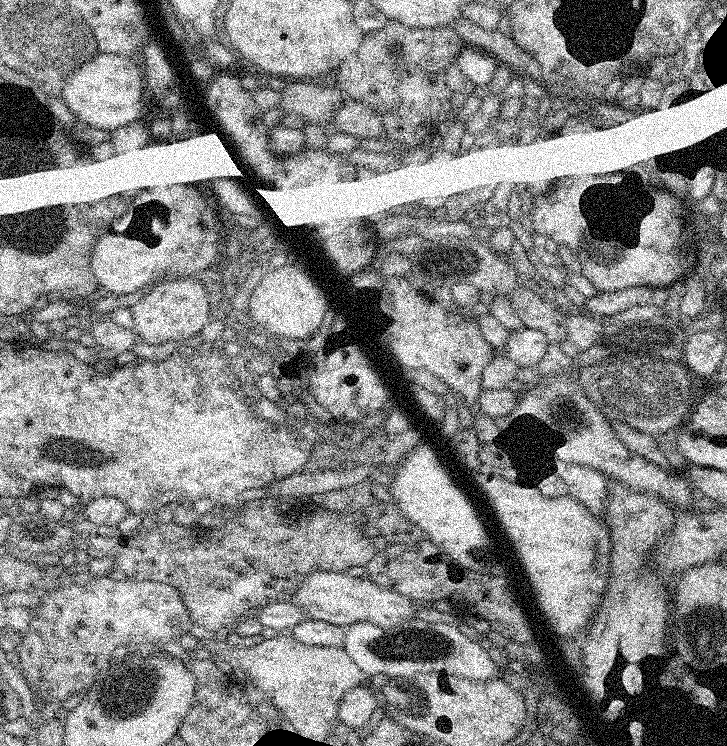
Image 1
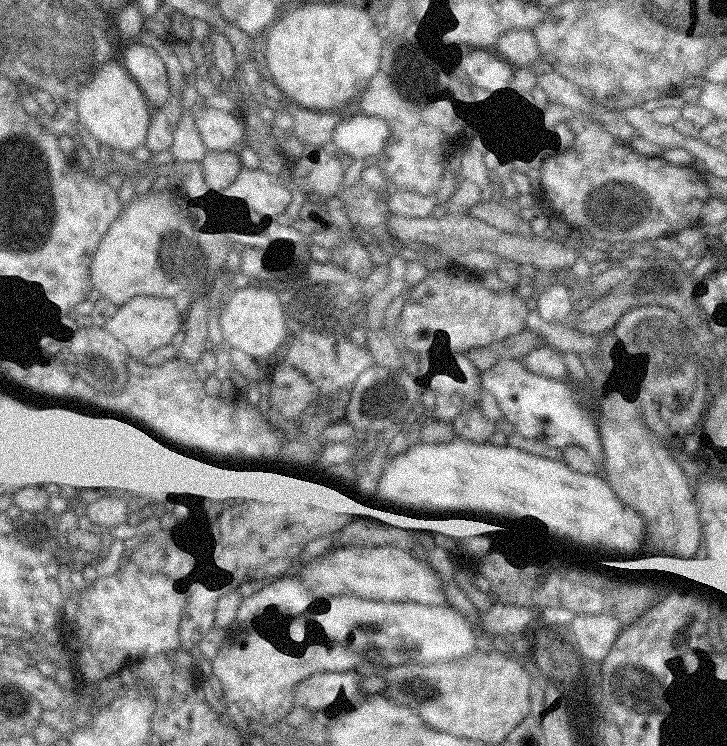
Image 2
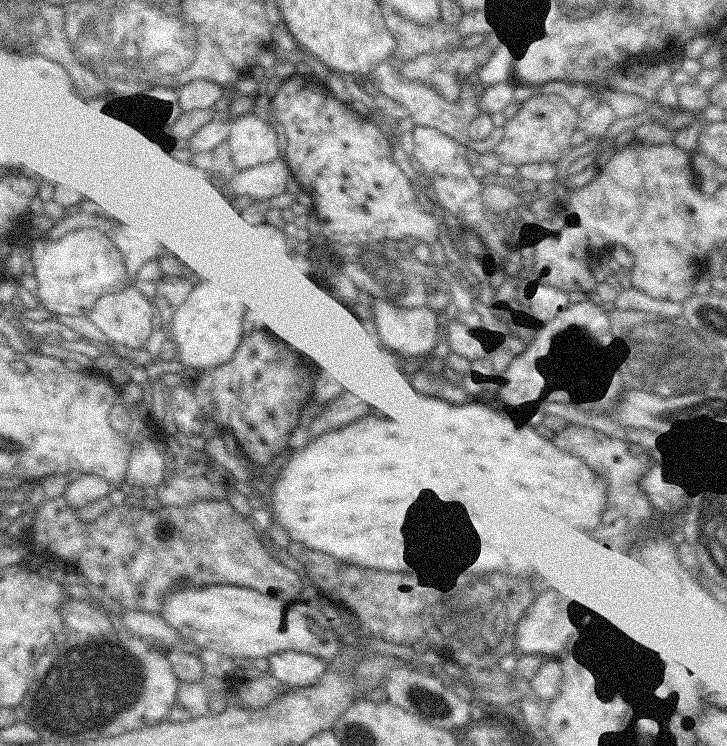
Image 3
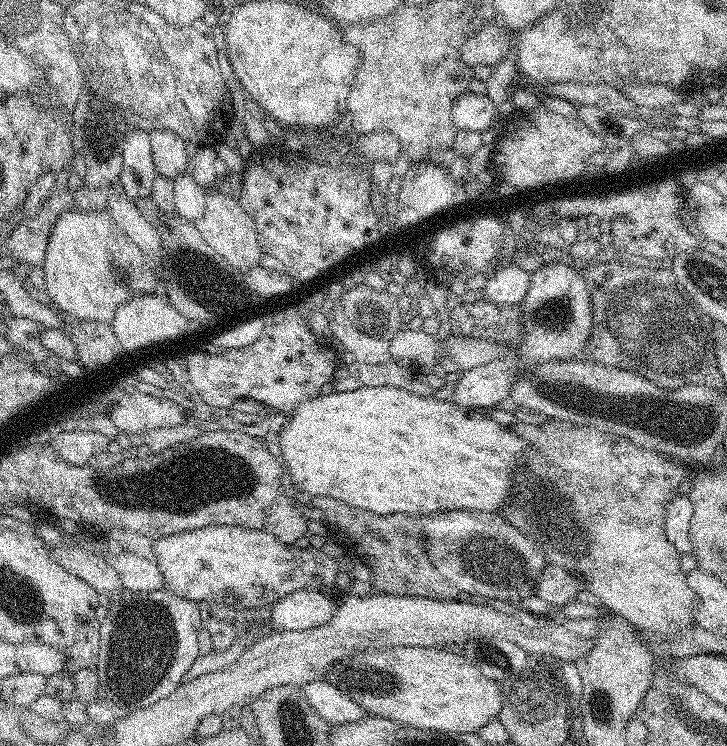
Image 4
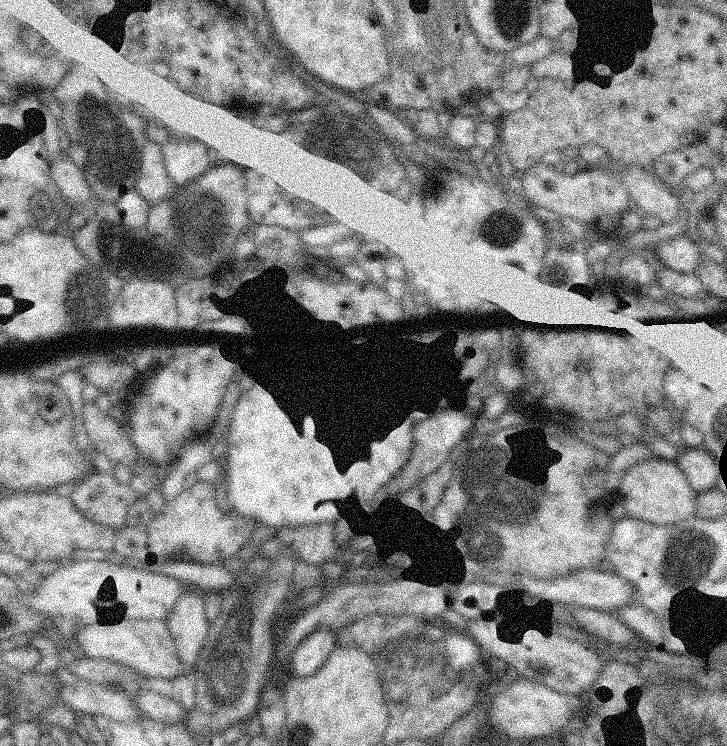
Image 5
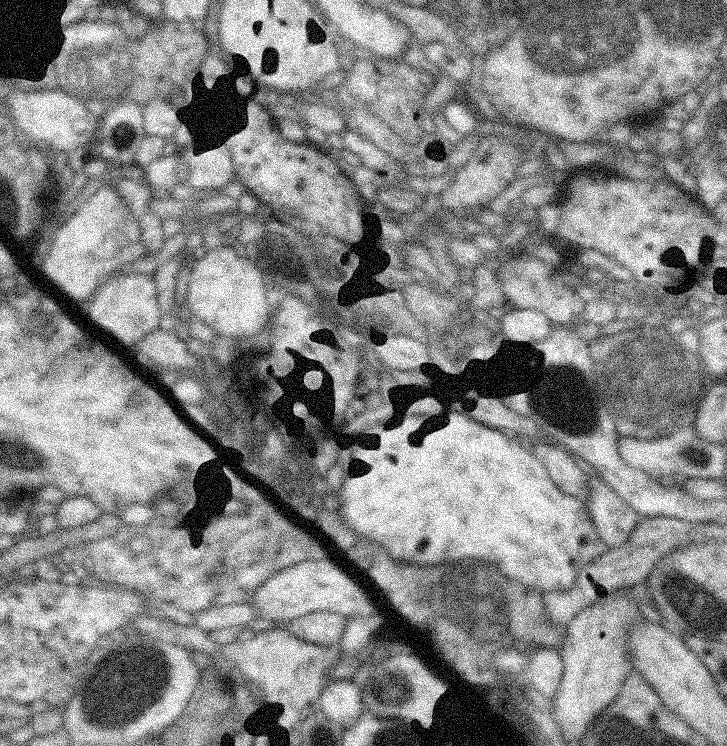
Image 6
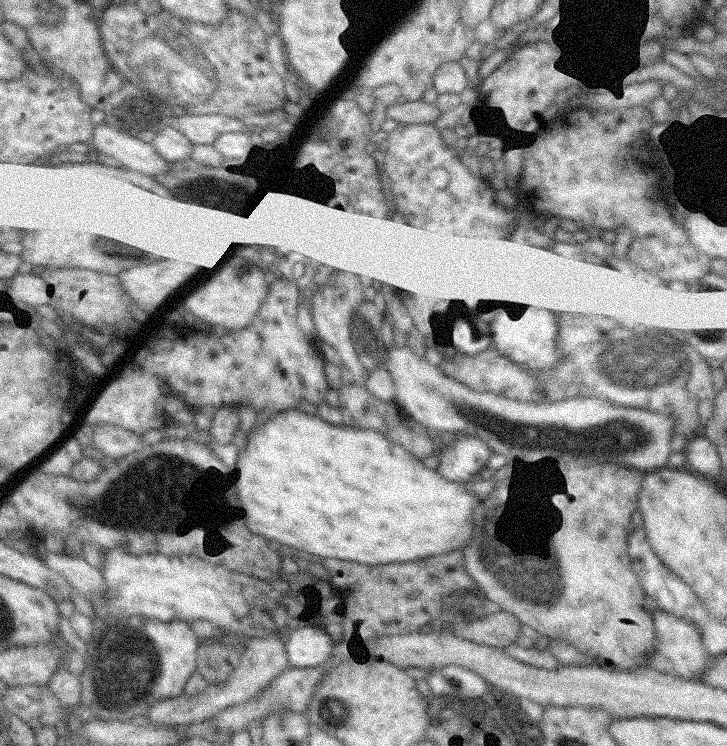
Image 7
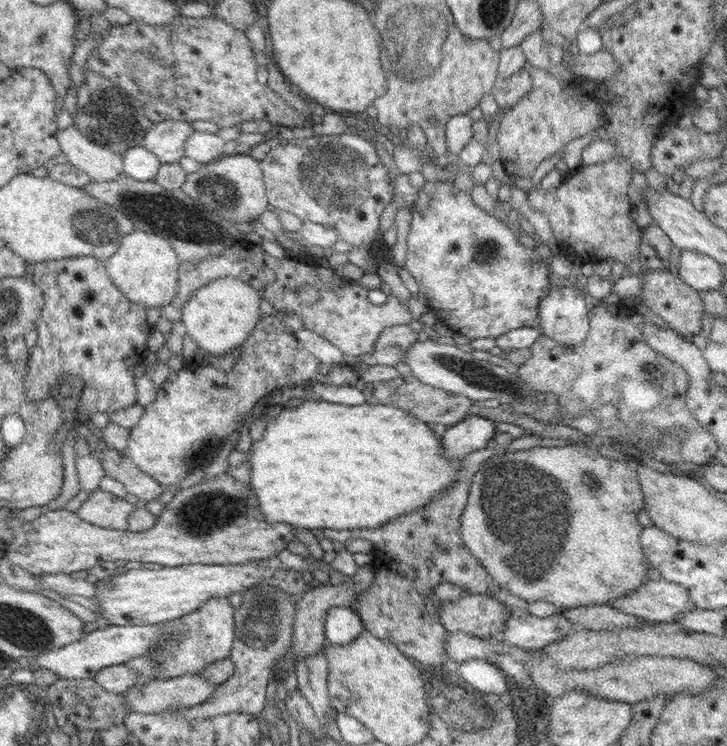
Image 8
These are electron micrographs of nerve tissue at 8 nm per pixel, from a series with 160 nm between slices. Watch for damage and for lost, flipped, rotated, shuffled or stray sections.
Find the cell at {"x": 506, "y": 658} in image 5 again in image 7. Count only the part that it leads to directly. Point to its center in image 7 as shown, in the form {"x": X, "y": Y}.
{"x": 688, "y": 740}

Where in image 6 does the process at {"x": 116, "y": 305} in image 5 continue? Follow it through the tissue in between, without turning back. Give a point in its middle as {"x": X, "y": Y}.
{"x": 123, "y": 309}

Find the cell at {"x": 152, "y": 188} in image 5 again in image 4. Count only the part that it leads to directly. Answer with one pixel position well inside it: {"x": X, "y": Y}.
{"x": 167, "y": 153}

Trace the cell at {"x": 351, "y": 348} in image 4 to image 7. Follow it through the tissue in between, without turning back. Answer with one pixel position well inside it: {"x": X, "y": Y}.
{"x": 332, "y": 312}

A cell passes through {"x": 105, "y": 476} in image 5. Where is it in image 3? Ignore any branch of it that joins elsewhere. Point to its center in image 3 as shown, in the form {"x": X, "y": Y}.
{"x": 88, "y": 488}

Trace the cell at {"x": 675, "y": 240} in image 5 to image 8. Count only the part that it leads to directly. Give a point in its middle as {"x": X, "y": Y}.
{"x": 700, "y": 273}

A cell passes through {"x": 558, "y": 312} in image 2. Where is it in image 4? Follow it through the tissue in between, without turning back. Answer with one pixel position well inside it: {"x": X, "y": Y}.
{"x": 507, "y": 286}

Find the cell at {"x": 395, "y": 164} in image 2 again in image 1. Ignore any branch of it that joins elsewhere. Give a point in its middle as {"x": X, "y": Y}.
{"x": 399, "y": 72}

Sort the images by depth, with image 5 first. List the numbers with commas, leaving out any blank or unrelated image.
5, 8, 7, 4, 3, 6, 1, 2

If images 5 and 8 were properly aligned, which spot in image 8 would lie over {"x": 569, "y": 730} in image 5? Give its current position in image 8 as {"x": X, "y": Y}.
{"x": 610, "y": 738}

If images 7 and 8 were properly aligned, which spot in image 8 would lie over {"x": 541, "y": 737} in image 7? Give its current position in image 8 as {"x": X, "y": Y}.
{"x": 555, "y": 714}

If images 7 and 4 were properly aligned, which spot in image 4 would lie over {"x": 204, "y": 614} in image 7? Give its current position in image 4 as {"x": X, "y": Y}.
{"x": 214, "y": 581}

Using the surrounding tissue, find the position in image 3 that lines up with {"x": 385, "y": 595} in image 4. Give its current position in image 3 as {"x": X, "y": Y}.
{"x": 366, "y": 650}

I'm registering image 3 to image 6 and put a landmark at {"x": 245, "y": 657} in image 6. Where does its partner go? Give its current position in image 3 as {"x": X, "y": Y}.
{"x": 219, "y": 684}

